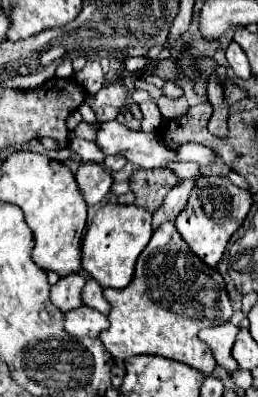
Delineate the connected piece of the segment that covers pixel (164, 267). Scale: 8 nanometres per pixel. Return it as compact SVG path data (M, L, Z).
M163 223L153 233L137 259L133 281L125 289L103 289L103 297L111 303L107 315L111 325L99 339L117 361L133 355L161 355L191 365L205 375L215 369L217 363L211 349L197 333L213 323L229 321L233 315L231 299L221 273L191 255L191 249L183 243L173 223Z

